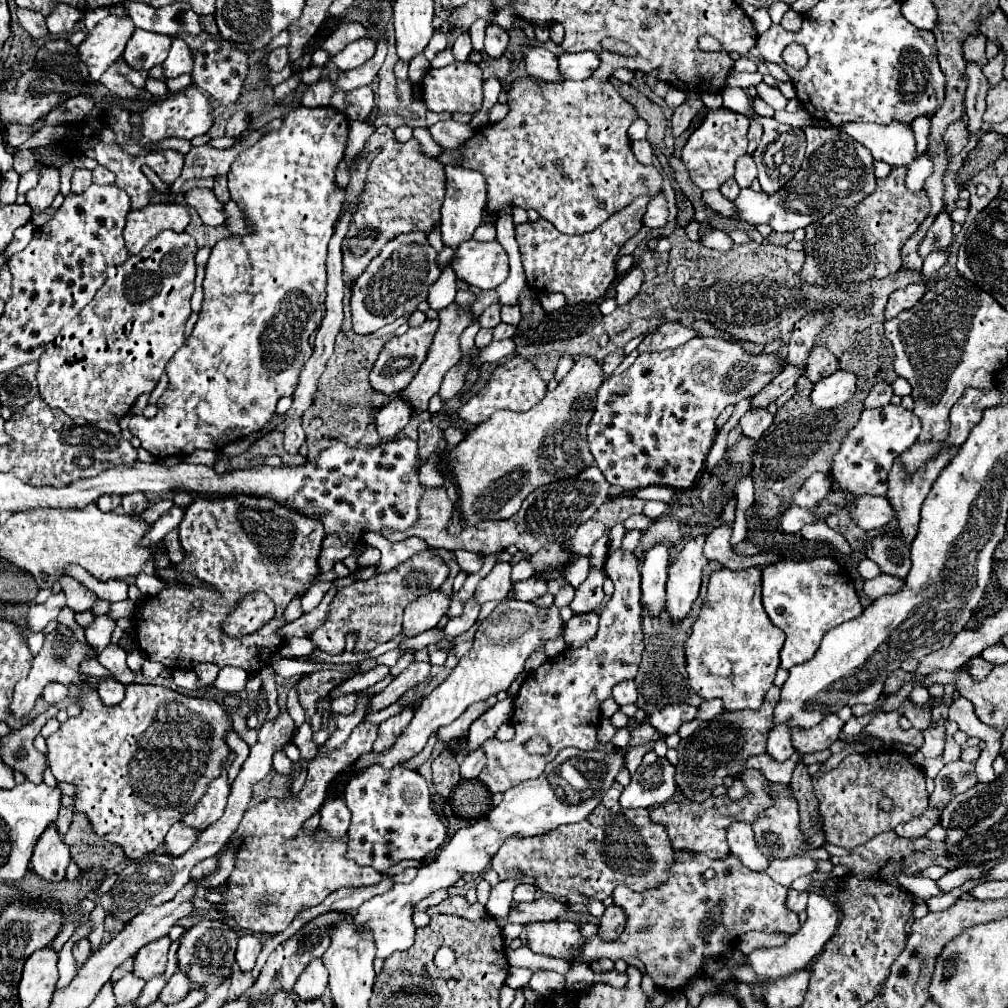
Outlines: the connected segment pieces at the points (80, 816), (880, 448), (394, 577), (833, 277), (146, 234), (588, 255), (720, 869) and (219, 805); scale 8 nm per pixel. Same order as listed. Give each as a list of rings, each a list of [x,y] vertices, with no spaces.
[[[74,813],[72,825],[68,829],[68,833],[62,837],[66,841],[66,845],[70,847],[70,857],[72,861],[84,871],[84,869],[102,869],[102,871],[110,871],[116,865],[124,863],[124,853],[100,839],[90,823],[88,817],[84,813]]]
[[[884,405],[880,409],[864,409],[856,427],[850,429],[842,441],[838,453],[832,461],[832,477],[840,483],[842,491],[852,495],[886,495],[888,491],[888,471],[894,459],[902,455],[920,435],[922,423],[912,411],[902,409],[902,405]]]
[[[422,551],[388,573],[380,573],[376,577],[370,577],[368,581],[356,581],[348,587],[340,587],[330,605],[328,621],[318,627],[310,635],[310,639],[320,651],[330,655],[342,655],[346,651],[346,635],[356,633],[358,639],[352,653],[372,651],[376,645],[394,639],[402,631],[404,607],[420,595],[428,593],[430,589],[440,589],[448,575],[450,567],[442,561],[442,557],[432,551]]]
[[[904,167],[892,169],[886,179],[878,181],[876,191],[858,207],[838,207],[818,223],[806,227],[806,263],[802,267],[804,281],[840,287],[852,281],[868,281],[872,277],[882,279],[902,267],[900,249],[930,211],[926,193],[910,193],[904,185],[904,175]]]
[[[180,203],[148,205],[144,209],[132,209],[126,217],[124,241],[130,253],[138,253],[154,235],[164,229],[182,233],[190,223],[190,213]]]
[[[646,195],[634,199],[630,207],[624,207],[618,215],[612,215],[606,223],[602,223],[602,227],[586,235],[562,235],[542,217],[538,221],[516,225],[516,241],[520,245],[528,287],[544,293],[564,293],[570,305],[594,301],[604,295],[616,279],[616,255],[620,247],[642,227],[642,215],[646,213],[648,201],[650,199],[646,199]]]
[[[676,851],[674,855],[676,855],[676,859],[670,865],[670,875],[668,875],[666,883],[662,883],[654,889],[648,889],[644,893],[634,893],[624,885],[614,889],[612,894],[614,904],[624,908],[628,915],[626,929],[622,931],[622,935],[616,941],[608,941],[608,943],[602,943],[600,935],[588,937],[584,947],[578,949],[578,955],[584,961],[592,963],[594,959],[600,959],[600,957],[608,957],[612,961],[636,957],[646,965],[646,973],[652,977],[654,985],[658,989],[672,993],[672,991],[684,989],[696,977],[702,977],[704,975],[702,967],[704,967],[706,959],[708,957],[724,957],[726,953],[730,953],[736,947],[740,935],[744,935],[748,931],[786,933],[786,935],[794,935],[798,931],[798,927],[800,927],[798,915],[794,915],[784,905],[788,889],[774,883],[766,873],[750,871],[734,855],[730,855],[728,859],[722,859],[722,861],[712,861],[706,855],[690,855],[686,851]]]
[[[230,753],[230,757],[226,759],[226,769],[224,769],[222,777],[214,779],[208,785],[208,791],[200,799],[196,809],[190,811],[186,817],[182,817],[182,823],[186,827],[192,827],[196,831],[204,831],[206,827],[210,827],[210,823],[216,823],[222,817],[222,811],[226,809],[226,797],[230,795],[230,785],[228,785],[226,773],[228,773],[228,767],[232,761],[234,761],[234,753]]]

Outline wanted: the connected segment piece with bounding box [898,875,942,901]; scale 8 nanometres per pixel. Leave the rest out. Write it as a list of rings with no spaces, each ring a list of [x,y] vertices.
[[[898,875],[898,883],[900,883],[902,887],[906,887],[910,893],[914,893],[916,897],[924,899],[924,901],[928,901],[928,899],[932,899],[932,897],[936,897],[936,895],[942,895],[942,893],[938,891],[938,887],[936,887],[936,881],[932,881],[932,879],[928,879],[928,877]]]

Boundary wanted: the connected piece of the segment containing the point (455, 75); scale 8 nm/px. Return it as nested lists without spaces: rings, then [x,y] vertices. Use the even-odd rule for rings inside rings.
[[[454,61],[442,69],[430,69],[422,79],[422,99],[434,113],[470,113],[482,107],[482,71],[470,61]]]

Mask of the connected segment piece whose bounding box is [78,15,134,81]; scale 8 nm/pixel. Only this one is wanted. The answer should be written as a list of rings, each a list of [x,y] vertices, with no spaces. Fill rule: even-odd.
[[[108,15],[94,27],[92,33],[86,35],[86,39],[78,47],[78,55],[80,61],[90,69],[94,81],[102,77],[110,63],[120,59],[132,33],[134,23],[128,17],[120,19],[116,15]]]

